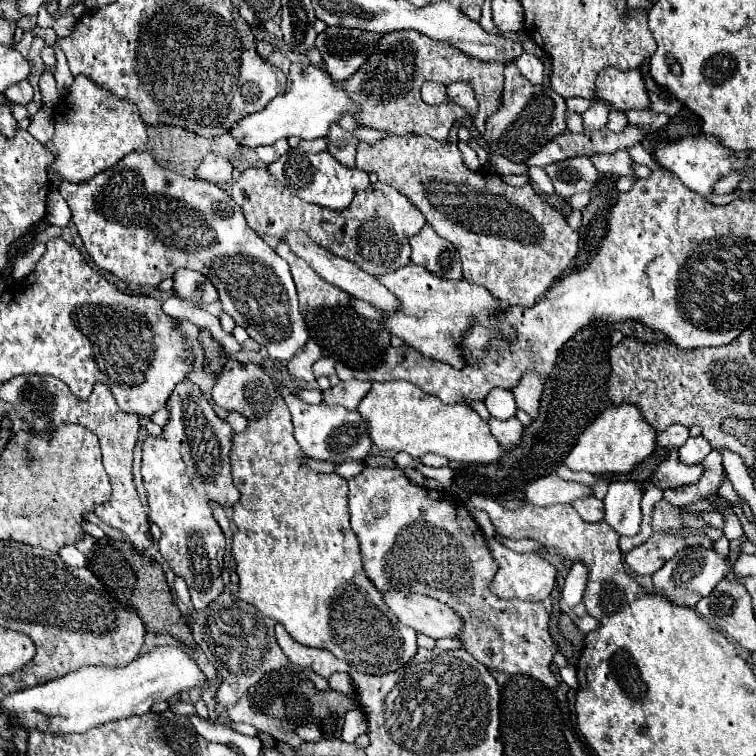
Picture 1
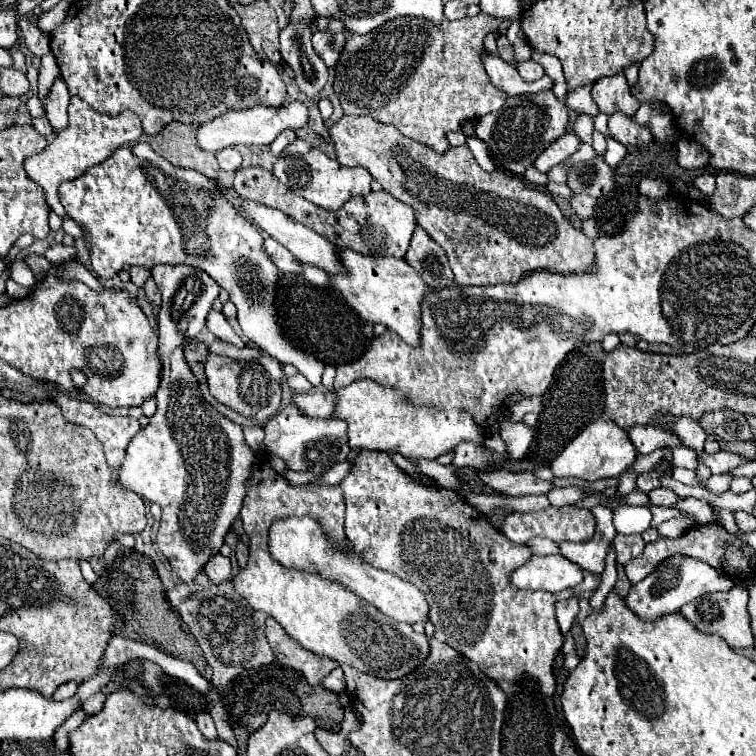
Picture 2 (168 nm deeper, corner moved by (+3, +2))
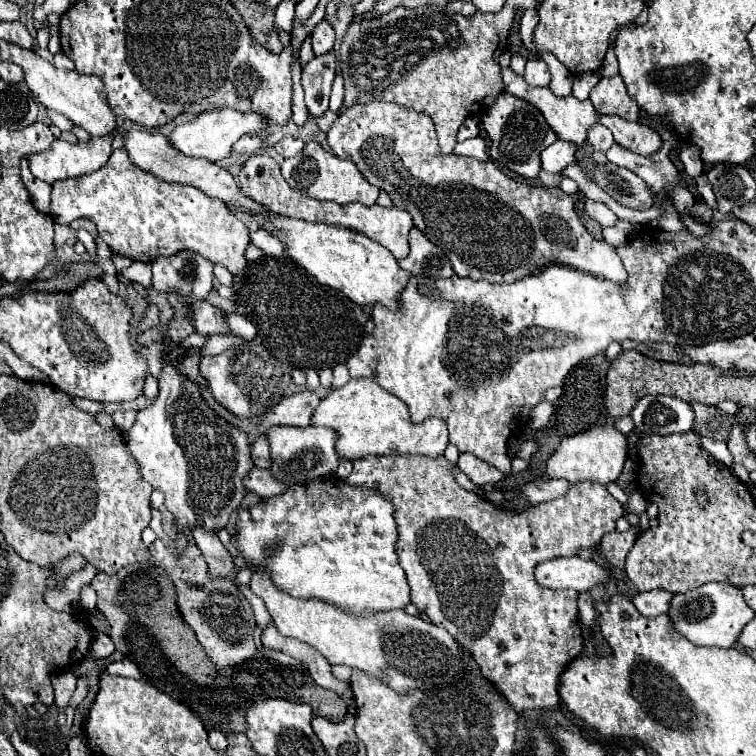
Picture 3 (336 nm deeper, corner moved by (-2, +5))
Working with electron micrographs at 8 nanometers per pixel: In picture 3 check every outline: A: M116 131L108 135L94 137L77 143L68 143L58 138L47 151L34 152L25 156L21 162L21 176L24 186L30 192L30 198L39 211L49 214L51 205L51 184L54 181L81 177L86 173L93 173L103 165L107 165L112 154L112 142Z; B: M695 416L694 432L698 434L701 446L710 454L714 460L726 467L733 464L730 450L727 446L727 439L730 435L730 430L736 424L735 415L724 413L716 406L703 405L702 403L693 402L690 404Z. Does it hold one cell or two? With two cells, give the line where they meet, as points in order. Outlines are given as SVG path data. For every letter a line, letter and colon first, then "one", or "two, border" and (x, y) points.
A: two, border (25, 158), (29, 170), (36, 177), (50, 184)
B: two, border (699, 436), (703, 435), (715, 440), (726, 441)

